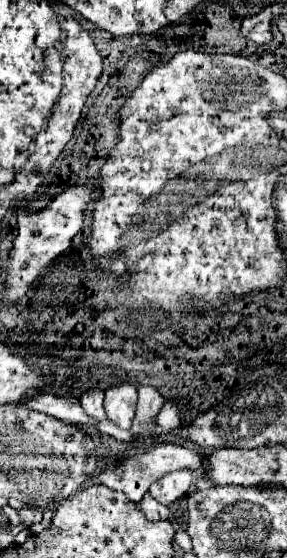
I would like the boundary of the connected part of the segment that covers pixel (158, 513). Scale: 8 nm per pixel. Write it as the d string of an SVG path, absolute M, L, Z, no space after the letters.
M145 494L143 496L143 502L139 502L137 504L139 506L139 510L149 518L149 520L173 520L173 514L169 512L169 508L167 506L161 506L159 502L155 502L149 494Z

